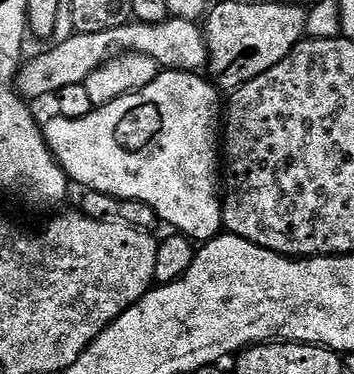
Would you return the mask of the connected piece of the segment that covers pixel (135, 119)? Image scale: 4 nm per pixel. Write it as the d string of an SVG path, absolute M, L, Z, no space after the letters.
M161 70L150 79L147 86L143 86L138 92L128 92L123 98L115 98L115 102L94 107L87 118L63 118L54 115L53 120L44 121L43 131L47 146L53 152L53 157L57 159L57 165L65 171L74 185L82 184L82 189L91 192L102 192L111 194L120 200L134 200L143 202L155 210L158 221L162 225L170 224L174 233L187 236L194 242L204 242L212 240L214 236L222 231L221 223L221 196L219 195L219 117L223 112L223 100L219 95L216 84L210 82L204 75L197 72L175 72L172 70Z

